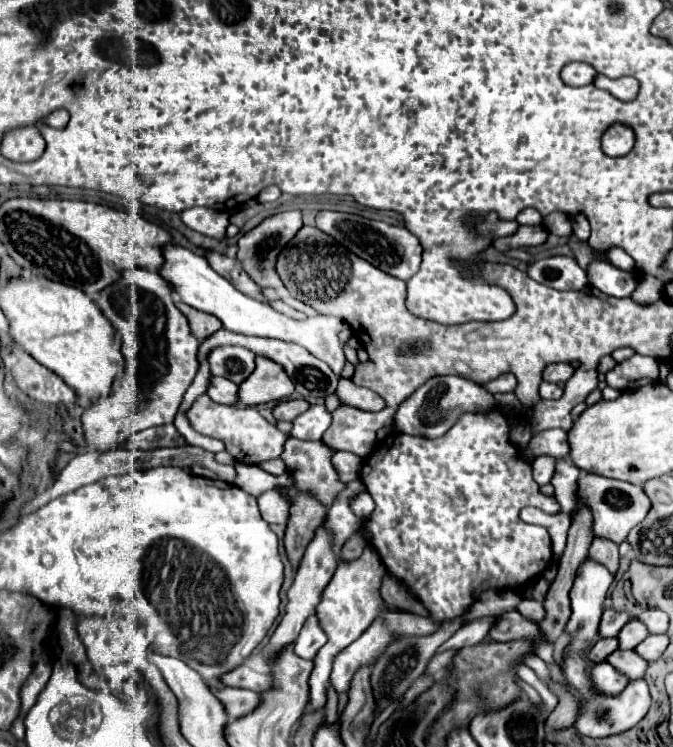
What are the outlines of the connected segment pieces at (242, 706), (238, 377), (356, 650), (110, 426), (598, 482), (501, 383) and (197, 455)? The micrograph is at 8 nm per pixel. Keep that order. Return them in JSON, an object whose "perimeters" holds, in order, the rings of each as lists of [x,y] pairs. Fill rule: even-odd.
{"perimeters":[[[[224,686],[224,688],[212,690],[212,692],[224,704],[230,720],[236,720],[240,716],[246,716],[248,712],[252,712],[260,704],[260,694],[256,694],[252,690]]],[[[218,346],[208,356],[214,376],[242,384],[254,372],[254,354],[242,346]]],[[[384,612],[376,622],[370,624],[370,628],[358,638],[354,640],[346,650],[342,650],[336,658],[334,658],[334,668],[332,668],[332,676],[330,676],[330,684],[334,686],[334,690],[344,692],[350,686],[350,680],[354,676],[354,672],[358,670],[360,664],[372,666],[372,662],[376,660],[376,656],[380,656],[384,652],[384,646],[388,646],[388,642],[392,642],[396,636],[426,636],[438,630],[438,622],[430,620],[430,618],[422,618],[422,616],[414,616],[414,614],[392,614],[392,612]]],[[[138,266],[124,270],[114,284],[98,292],[96,306],[112,322],[126,364],[112,392],[94,400],[82,412],[80,422],[86,444],[96,452],[110,452],[126,444],[130,434],[174,422],[182,396],[198,370],[196,354],[200,342],[192,336],[186,316],[176,308],[172,288],[156,272]]],[[[582,474],[578,480],[576,496],[578,496],[578,500],[576,500],[576,506],[572,510],[572,516],[582,506],[588,506],[588,510],[592,512],[594,538],[606,538],[606,540],[612,540],[614,544],[624,542],[628,532],[636,524],[640,524],[650,510],[650,500],[640,486],[624,482],[624,480],[616,480],[616,478],[604,478],[598,474]]],[[[508,372],[508,374],[502,374],[502,376],[494,378],[492,382],[486,382],[484,386],[486,386],[486,390],[488,390],[488,392],[492,392],[492,394],[498,394],[498,392],[514,392],[516,384],[518,384],[516,376]]],[[[182,446],[182,448],[160,448],[152,452],[138,452],[136,466],[142,464],[142,468],[154,468],[154,466],[182,466],[188,468],[192,464],[204,464],[212,472],[218,474],[218,478],[234,482],[236,480],[236,470],[234,466],[224,466],[214,460],[212,452],[206,452],[198,446]]]]}

